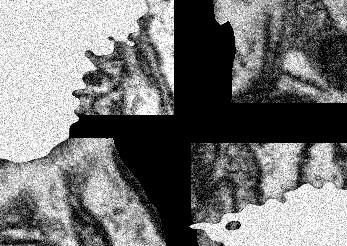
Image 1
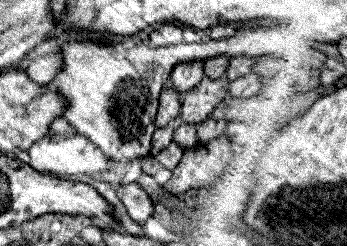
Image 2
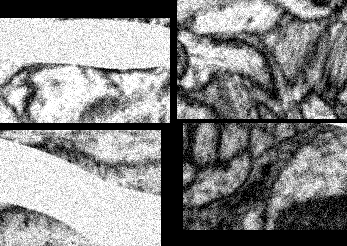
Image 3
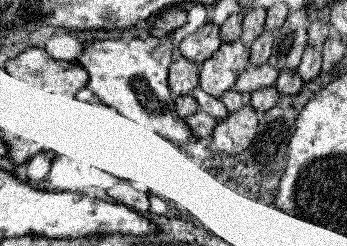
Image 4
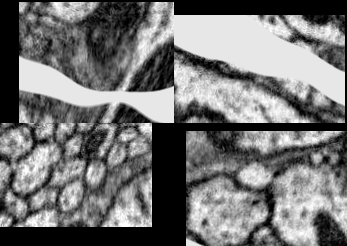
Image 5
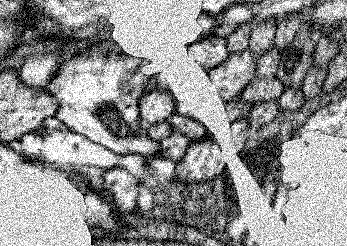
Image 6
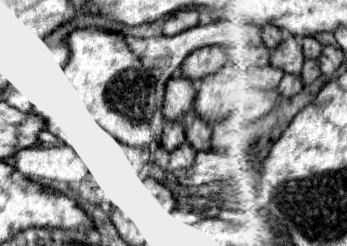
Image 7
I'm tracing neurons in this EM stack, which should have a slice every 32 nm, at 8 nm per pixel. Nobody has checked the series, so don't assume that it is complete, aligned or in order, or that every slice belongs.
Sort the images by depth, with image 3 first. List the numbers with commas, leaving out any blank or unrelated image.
3, 7, 2, 1, 6, 4, 5

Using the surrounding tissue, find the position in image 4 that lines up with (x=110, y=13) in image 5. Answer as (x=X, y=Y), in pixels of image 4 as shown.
(x=268, y=133)

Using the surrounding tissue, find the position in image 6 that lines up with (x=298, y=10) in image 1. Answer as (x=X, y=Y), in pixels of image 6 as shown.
(x=190, y=214)

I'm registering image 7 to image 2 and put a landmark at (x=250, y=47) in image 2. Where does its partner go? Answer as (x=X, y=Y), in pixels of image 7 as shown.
(x=258, y=10)

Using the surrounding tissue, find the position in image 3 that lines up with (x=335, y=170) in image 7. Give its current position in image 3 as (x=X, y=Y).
(x=345, y=194)

